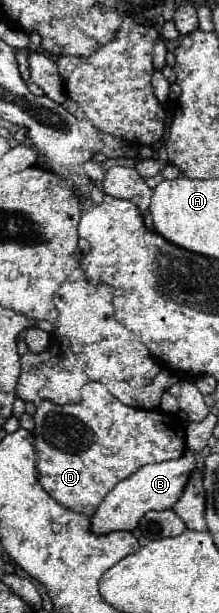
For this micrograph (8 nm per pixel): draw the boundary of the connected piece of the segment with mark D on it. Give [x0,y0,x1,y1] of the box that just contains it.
[35,382,185,516]

